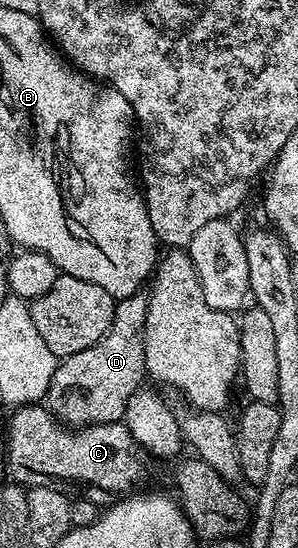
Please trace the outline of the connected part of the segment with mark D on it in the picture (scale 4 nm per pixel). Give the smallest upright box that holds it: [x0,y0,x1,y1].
[44,293,149,429]

